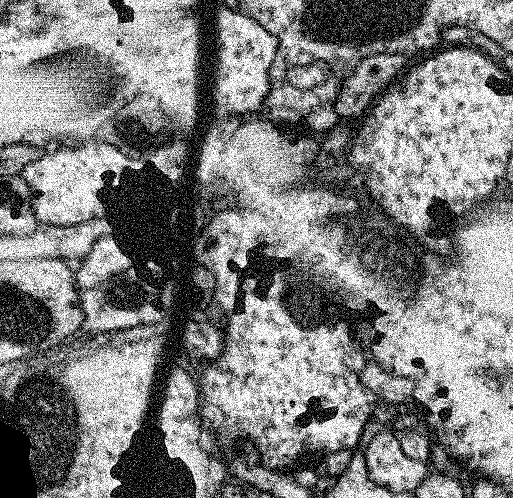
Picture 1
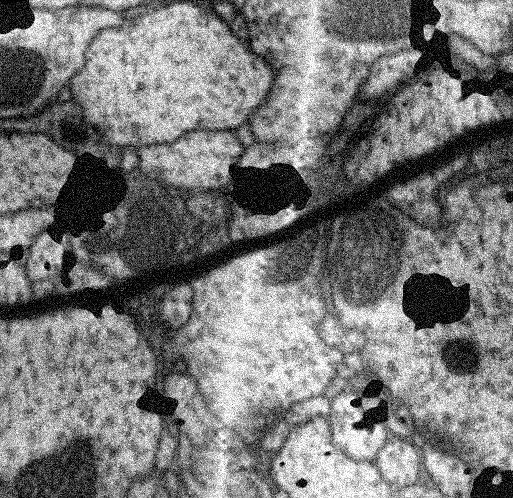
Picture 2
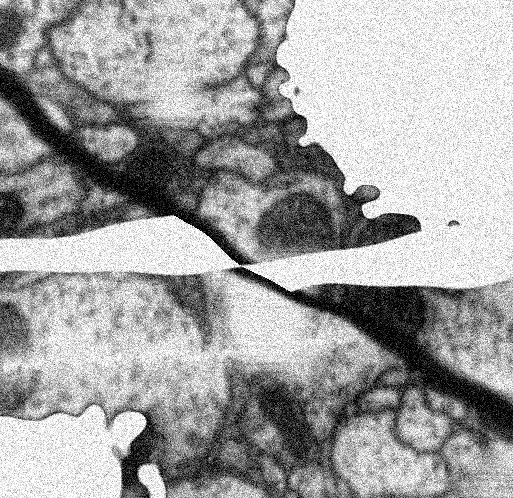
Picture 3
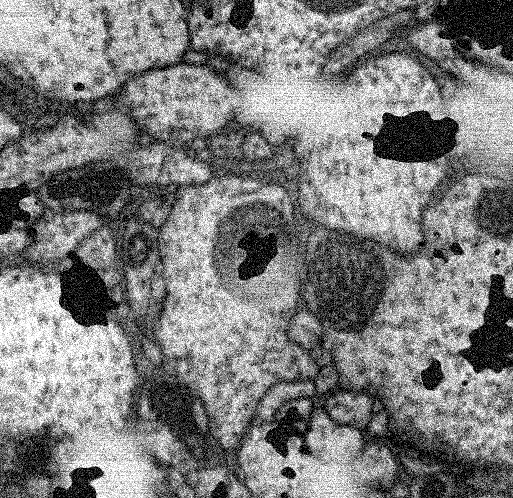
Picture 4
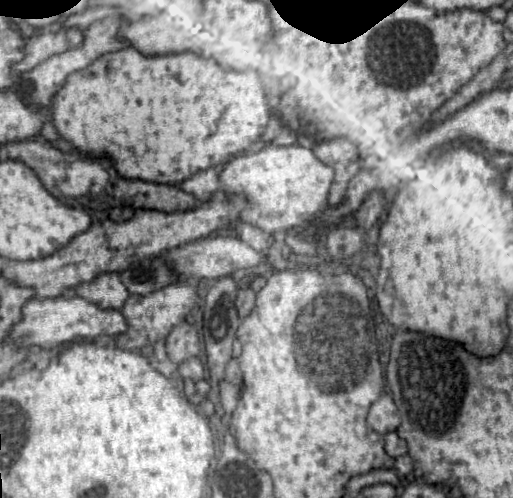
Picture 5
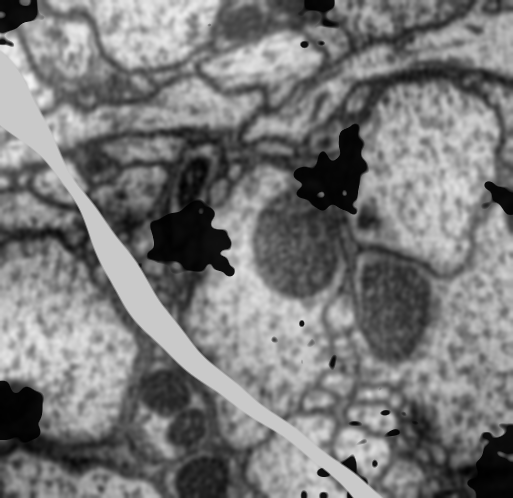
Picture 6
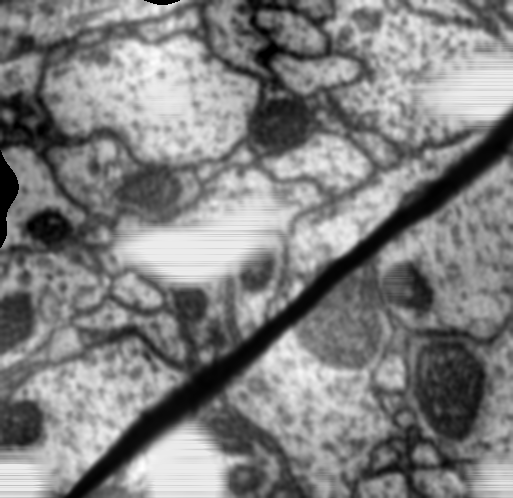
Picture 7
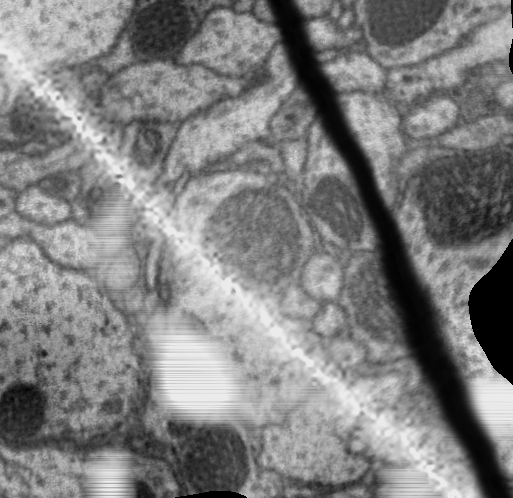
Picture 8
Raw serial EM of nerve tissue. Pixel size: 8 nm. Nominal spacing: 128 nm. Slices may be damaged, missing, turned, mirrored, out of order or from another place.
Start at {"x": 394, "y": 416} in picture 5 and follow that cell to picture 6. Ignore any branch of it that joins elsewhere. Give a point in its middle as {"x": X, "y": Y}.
{"x": 340, "y": 316}

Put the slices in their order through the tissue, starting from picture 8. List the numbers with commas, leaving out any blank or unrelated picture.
8, 7, 6, 5, 4, 3, 2, 1

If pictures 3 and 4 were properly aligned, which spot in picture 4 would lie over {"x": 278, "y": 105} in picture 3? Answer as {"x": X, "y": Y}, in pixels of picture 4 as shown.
{"x": 227, "y": 111}

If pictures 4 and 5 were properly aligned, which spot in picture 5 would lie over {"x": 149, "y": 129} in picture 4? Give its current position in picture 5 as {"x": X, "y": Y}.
{"x": 227, "y": 215}

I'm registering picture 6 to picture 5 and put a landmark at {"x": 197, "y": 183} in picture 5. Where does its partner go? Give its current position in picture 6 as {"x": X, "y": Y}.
{"x": 161, "y": 78}

